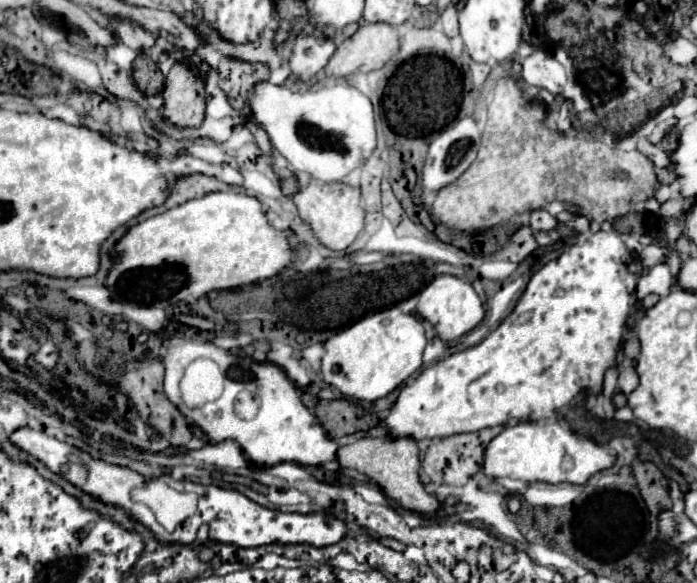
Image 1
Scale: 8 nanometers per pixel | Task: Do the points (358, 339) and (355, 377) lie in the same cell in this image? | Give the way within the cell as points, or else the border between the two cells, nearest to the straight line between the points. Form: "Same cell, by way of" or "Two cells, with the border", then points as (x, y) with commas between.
Same cell, by way of (353, 358)

